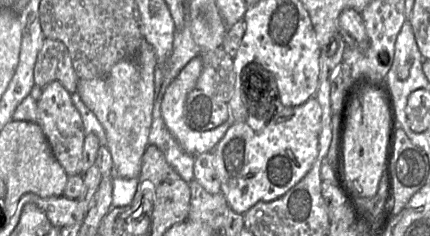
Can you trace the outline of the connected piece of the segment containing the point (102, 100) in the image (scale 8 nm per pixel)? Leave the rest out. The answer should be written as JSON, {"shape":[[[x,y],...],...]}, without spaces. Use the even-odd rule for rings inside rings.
{"shape":[[[143,40],[135,58],[115,64],[103,78],[81,79],[78,90],[85,105],[95,113],[102,124],[107,146],[111,152],[114,174],[122,178],[137,178],[142,167],[142,158],[148,146],[155,101],[156,54],[153,47]]]}

